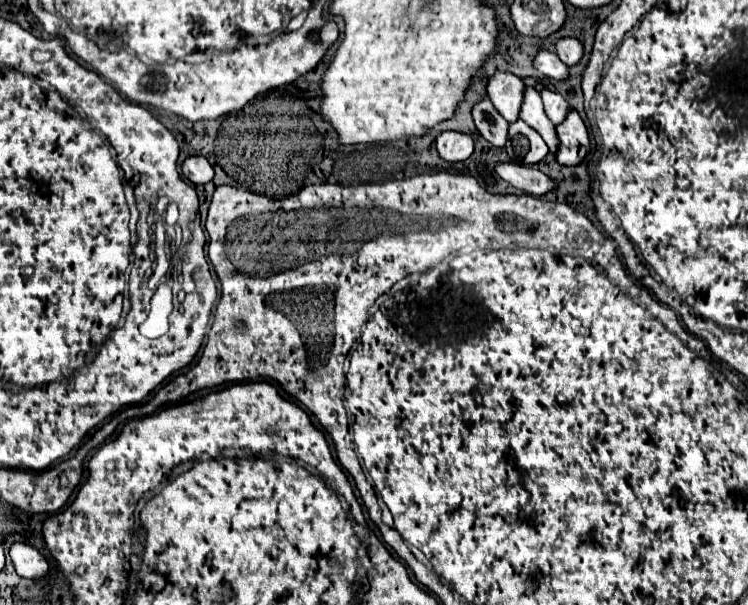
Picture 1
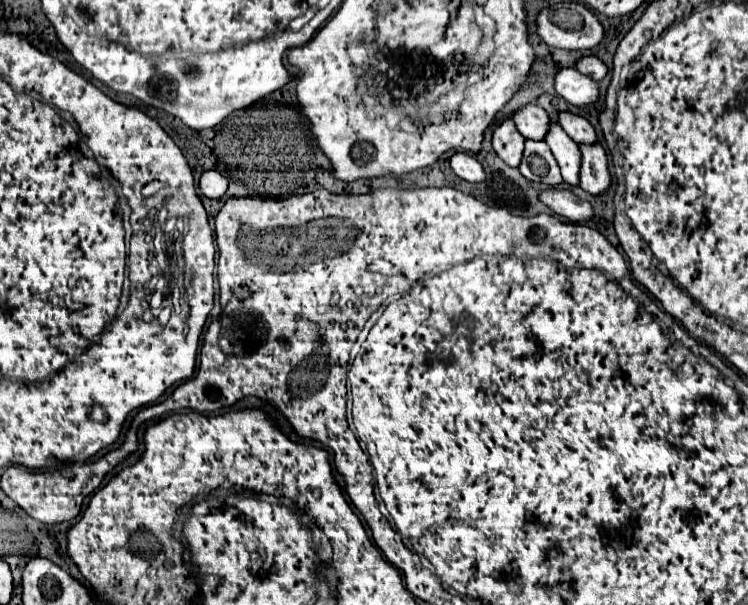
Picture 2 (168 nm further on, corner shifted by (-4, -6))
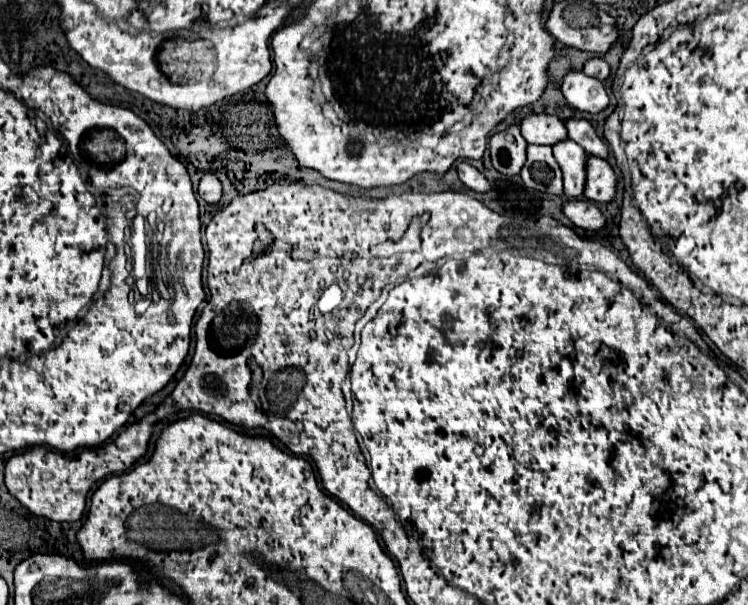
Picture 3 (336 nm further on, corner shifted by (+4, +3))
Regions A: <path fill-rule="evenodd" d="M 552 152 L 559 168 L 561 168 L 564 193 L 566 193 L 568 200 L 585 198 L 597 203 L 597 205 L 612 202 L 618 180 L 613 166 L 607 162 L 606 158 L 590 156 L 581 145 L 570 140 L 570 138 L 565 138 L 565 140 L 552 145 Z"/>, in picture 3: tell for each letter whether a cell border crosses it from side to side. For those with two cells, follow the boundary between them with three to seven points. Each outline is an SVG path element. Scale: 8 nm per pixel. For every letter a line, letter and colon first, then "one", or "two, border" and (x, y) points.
A: two, border (587, 153), (585, 155), (585, 177), (582, 197)

